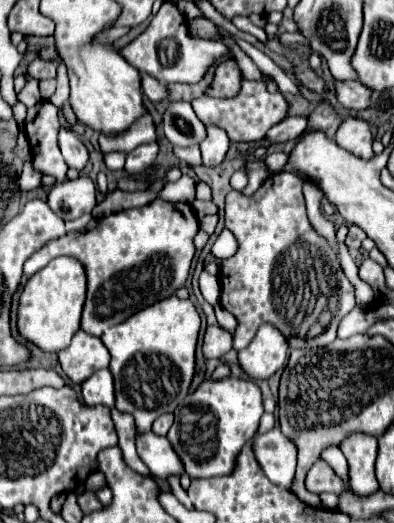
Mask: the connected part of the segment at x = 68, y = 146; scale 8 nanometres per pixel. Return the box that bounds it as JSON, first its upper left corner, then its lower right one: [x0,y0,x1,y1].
[58,126,88,170]

